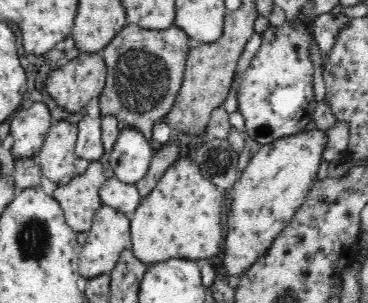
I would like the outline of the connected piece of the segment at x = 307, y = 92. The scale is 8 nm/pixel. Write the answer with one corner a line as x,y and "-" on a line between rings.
308,16
307,18
296,18
294,19
294,23
287,23
285,22
282,26
276,26
266,30
262,35
262,44
260,45
260,49
258,49
258,52
256,55
254,55
254,58
252,59
252,62
250,63
250,67
242,73
242,82
240,84
240,89
238,93
238,106
237,111
240,113
240,115
244,118
245,126
246,126
246,132
250,138
254,139
254,141
258,142
261,146
272,143
274,140
283,138
284,136
291,136
300,132
305,132
306,130
311,130
315,127
314,124
314,111
316,111
316,97
314,97
314,63
312,63
312,59
310,59
310,49
312,48
312,40
313,40
313,23
315,21
315,18
310,18

